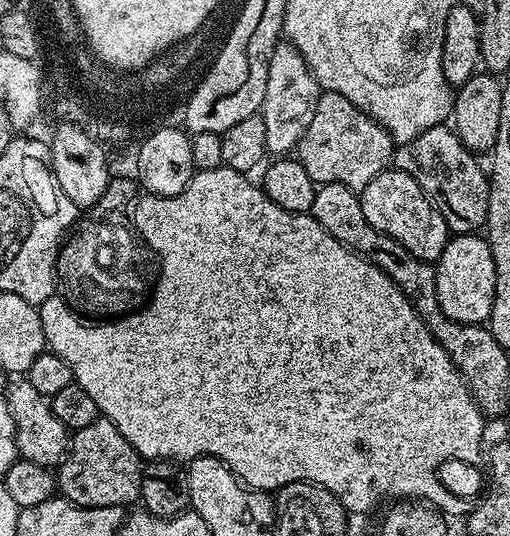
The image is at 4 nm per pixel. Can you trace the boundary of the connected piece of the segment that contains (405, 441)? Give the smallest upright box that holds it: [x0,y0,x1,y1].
[38,167,486,515]

